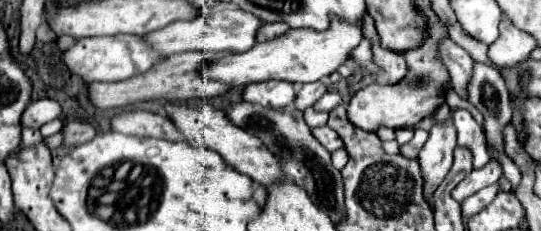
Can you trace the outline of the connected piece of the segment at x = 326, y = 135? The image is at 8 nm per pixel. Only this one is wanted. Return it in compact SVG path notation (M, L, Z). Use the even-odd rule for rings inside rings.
M328 126L314 128L314 130L312 130L312 134L320 140L320 144L322 144L328 152L334 152L334 150L338 150L338 148L342 148L342 146L344 146L344 144L342 144L342 140L340 140L340 136L336 136L336 132L334 132L332 128L328 128Z

